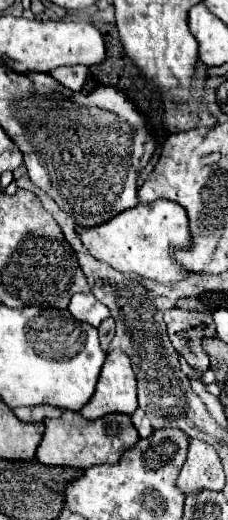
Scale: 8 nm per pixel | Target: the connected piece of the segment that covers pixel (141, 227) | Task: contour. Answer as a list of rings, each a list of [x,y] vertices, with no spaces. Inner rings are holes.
[[[158,199],[146,205],[138,203],[134,209],[126,209],[102,225],[94,227],[74,225],[74,231],[82,239],[82,245],[88,249],[92,257],[114,265],[114,269],[118,271],[138,273],[140,277],[154,279],[160,283],[174,283],[190,275],[188,271],[182,271],[178,263],[172,261],[174,247],[190,245],[186,211],[174,201]]]

